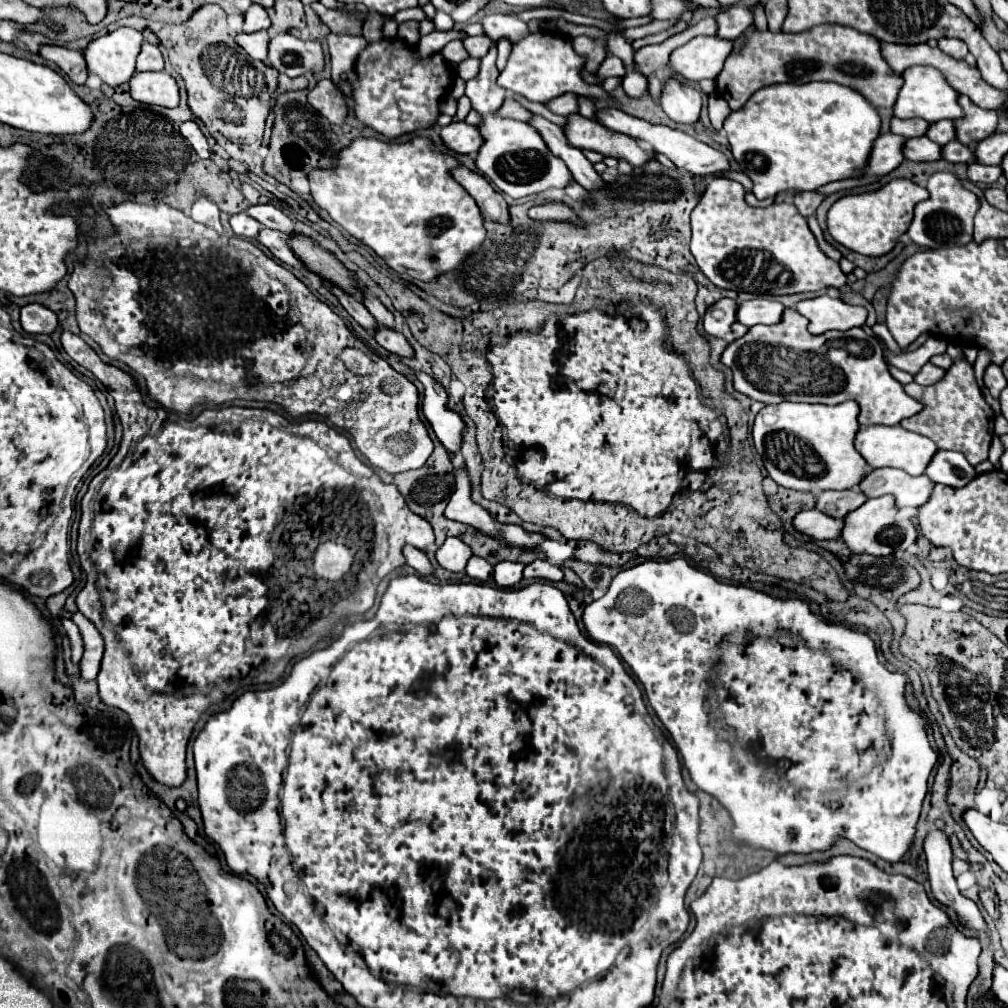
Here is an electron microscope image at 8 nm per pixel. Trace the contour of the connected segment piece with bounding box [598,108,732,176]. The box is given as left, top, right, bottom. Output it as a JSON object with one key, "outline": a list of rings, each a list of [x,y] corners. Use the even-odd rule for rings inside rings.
{"outline":[[[606,108],[606,110],[598,110],[598,120],[600,124],[604,124],[608,130],[612,132],[624,132],[632,138],[638,138],[642,142],[648,142],[654,150],[666,154],[678,168],[684,168],[696,176],[708,176],[708,174],[724,174],[724,172],[730,172],[732,166],[730,166],[730,160],[714,150],[712,146],[696,140],[694,136],[682,132],[682,130],[674,130],[674,128],[668,128],[668,126],[654,126],[646,120],[640,120],[640,118],[634,118],[634,116],[628,116],[616,108]]]}

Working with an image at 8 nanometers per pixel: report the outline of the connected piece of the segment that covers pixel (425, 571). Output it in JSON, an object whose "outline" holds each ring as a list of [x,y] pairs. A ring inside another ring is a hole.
{"outline":[[[406,544],[406,546],[402,548],[402,554],[404,554],[404,558],[406,558],[406,564],[412,566],[418,574],[422,574],[422,576],[430,576],[430,574],[432,574],[432,564],[430,564],[428,556],[426,556],[422,550]]]}

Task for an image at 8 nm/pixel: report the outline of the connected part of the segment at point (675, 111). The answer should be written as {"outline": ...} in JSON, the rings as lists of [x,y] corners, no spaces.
{"outline":[[[670,76],[662,86],[660,104],[674,122],[694,124],[700,116],[702,92],[686,82],[680,82],[676,76]]]}

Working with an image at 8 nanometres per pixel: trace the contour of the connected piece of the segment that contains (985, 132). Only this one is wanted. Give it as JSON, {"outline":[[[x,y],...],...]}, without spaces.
{"outline":[[[960,96],[960,106],[966,110],[966,116],[956,120],[956,138],[962,144],[976,144],[998,130],[998,114],[992,110],[978,108],[968,100],[968,96]]]}

